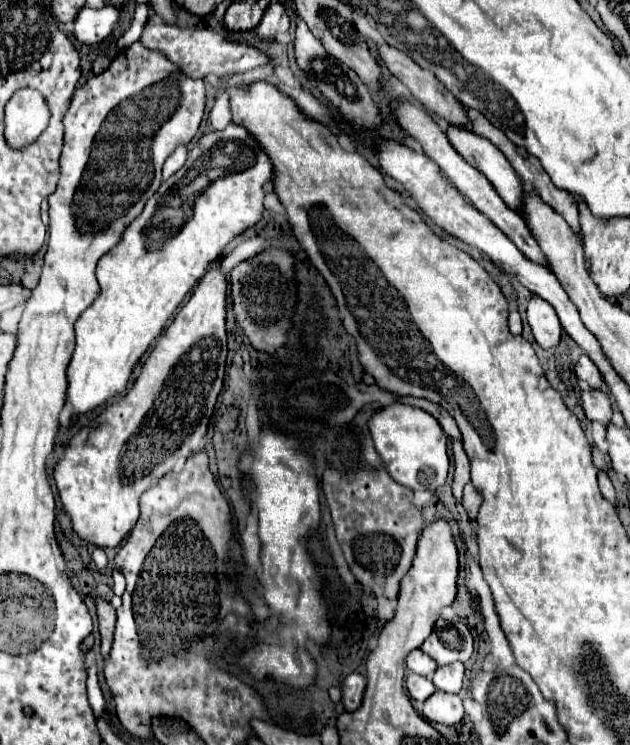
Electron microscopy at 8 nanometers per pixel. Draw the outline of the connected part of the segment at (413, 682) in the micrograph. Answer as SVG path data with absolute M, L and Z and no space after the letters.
M410 673L408 679L406 679L406 687L408 687L408 693L412 699L416 701L426 701L434 691L434 683L422 675L416 675L416 673Z

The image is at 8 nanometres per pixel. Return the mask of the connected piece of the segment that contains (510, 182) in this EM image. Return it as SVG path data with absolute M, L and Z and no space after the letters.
M448 125L446 135L452 147L480 173L484 173L490 183L496 187L498 195L506 201L508 207L518 211L522 197L522 183L508 159L484 137L462 129L462 125Z

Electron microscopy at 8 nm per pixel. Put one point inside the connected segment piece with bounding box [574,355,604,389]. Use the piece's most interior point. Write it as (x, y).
(586, 370)

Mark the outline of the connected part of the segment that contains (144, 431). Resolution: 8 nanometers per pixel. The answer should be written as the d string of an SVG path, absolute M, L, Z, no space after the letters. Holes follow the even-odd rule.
M218 265L208 269L190 299L182 305L178 315L166 327L166 331L156 339L152 351L132 389L118 399L118 403L108 405L86 423L64 449L62 459L56 463L52 479L58 487L64 511L72 519L74 531L96 547L118 547L122 539L132 531L138 521L138 499L140 495L162 475L170 473L174 465L182 459L186 461L194 453L204 451L204 441L208 433L208 423L214 413L218 393L222 389L224 367L226 367L226 275L218 271ZM130 445L130 473L122 465L122 457Z

